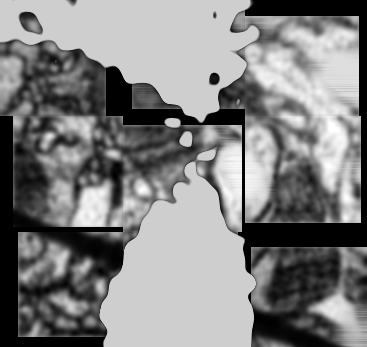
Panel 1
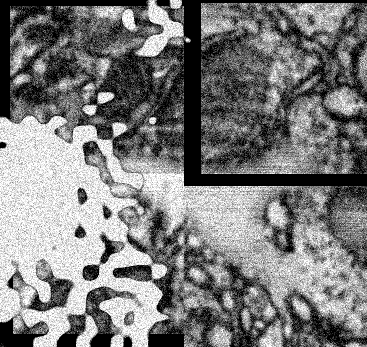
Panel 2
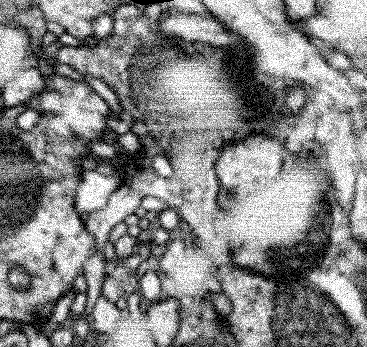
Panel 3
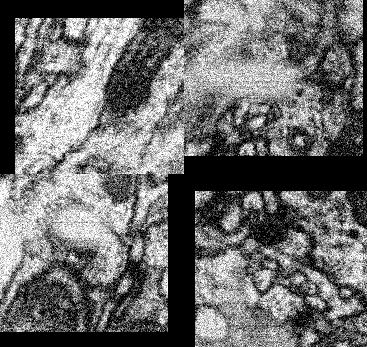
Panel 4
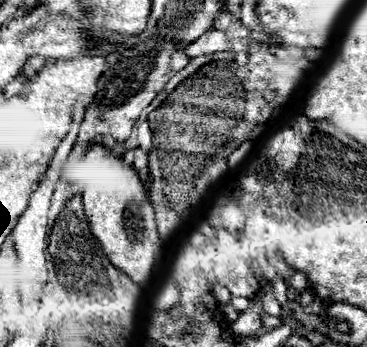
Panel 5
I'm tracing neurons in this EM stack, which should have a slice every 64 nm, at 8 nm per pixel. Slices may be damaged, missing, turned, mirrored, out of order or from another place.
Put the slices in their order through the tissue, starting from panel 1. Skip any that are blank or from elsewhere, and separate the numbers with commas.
1, 3, 2, 5, 4

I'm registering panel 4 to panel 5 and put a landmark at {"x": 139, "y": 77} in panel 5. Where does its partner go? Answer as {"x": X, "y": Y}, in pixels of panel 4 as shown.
{"x": 141, "y": 88}

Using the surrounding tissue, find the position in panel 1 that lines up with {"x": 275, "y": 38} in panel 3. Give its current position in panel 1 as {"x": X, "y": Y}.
{"x": 286, "y": 68}

